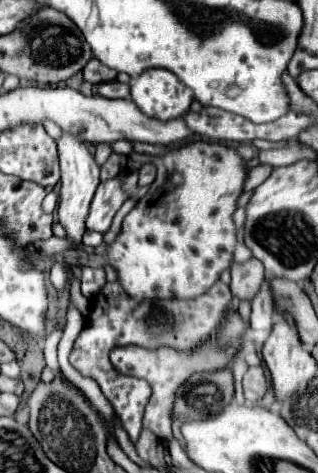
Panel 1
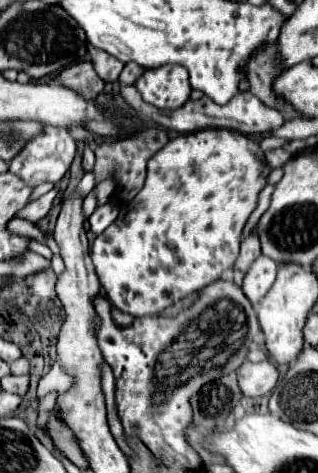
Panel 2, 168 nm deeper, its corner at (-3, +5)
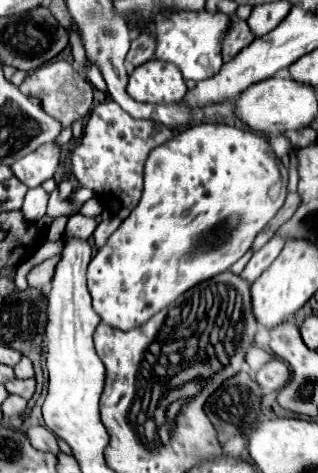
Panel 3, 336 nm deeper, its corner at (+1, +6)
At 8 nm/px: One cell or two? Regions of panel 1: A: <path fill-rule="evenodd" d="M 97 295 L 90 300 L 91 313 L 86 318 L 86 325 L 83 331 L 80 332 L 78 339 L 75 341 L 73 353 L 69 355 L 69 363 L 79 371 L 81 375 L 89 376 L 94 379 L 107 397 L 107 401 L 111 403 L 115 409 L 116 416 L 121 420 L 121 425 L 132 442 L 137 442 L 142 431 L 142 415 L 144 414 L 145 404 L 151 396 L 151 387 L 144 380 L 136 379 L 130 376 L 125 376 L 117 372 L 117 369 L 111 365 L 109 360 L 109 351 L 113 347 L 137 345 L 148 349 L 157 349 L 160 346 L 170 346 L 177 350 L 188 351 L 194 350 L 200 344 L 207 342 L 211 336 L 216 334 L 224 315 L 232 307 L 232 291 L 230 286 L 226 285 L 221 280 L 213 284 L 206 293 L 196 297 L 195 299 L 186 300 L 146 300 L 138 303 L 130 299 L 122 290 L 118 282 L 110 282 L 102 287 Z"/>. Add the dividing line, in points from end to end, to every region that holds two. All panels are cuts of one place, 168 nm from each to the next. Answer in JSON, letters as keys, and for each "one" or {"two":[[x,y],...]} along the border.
{"A":"one"}

